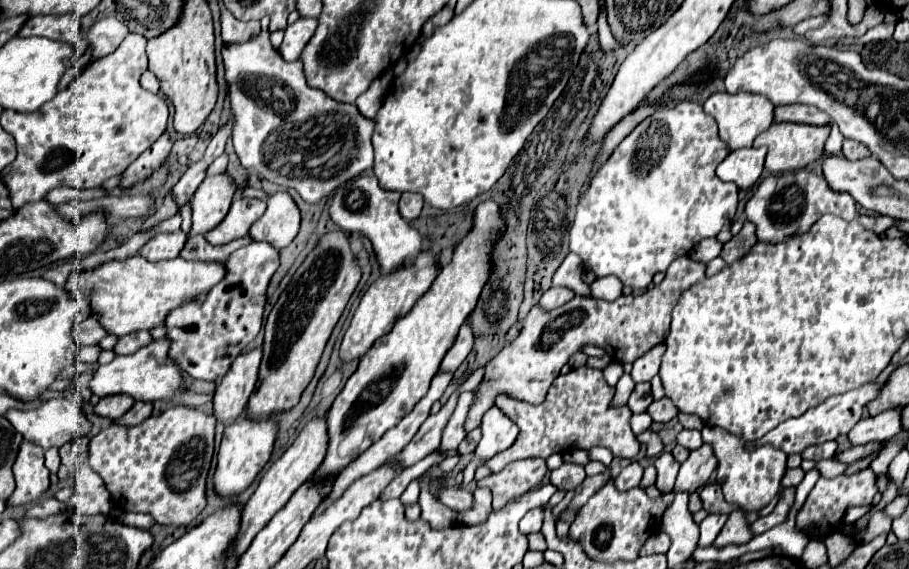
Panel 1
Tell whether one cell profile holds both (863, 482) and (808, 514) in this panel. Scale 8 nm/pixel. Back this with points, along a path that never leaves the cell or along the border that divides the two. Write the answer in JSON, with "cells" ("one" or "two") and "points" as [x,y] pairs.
{"cells":"one","points":[[828,513]]}

